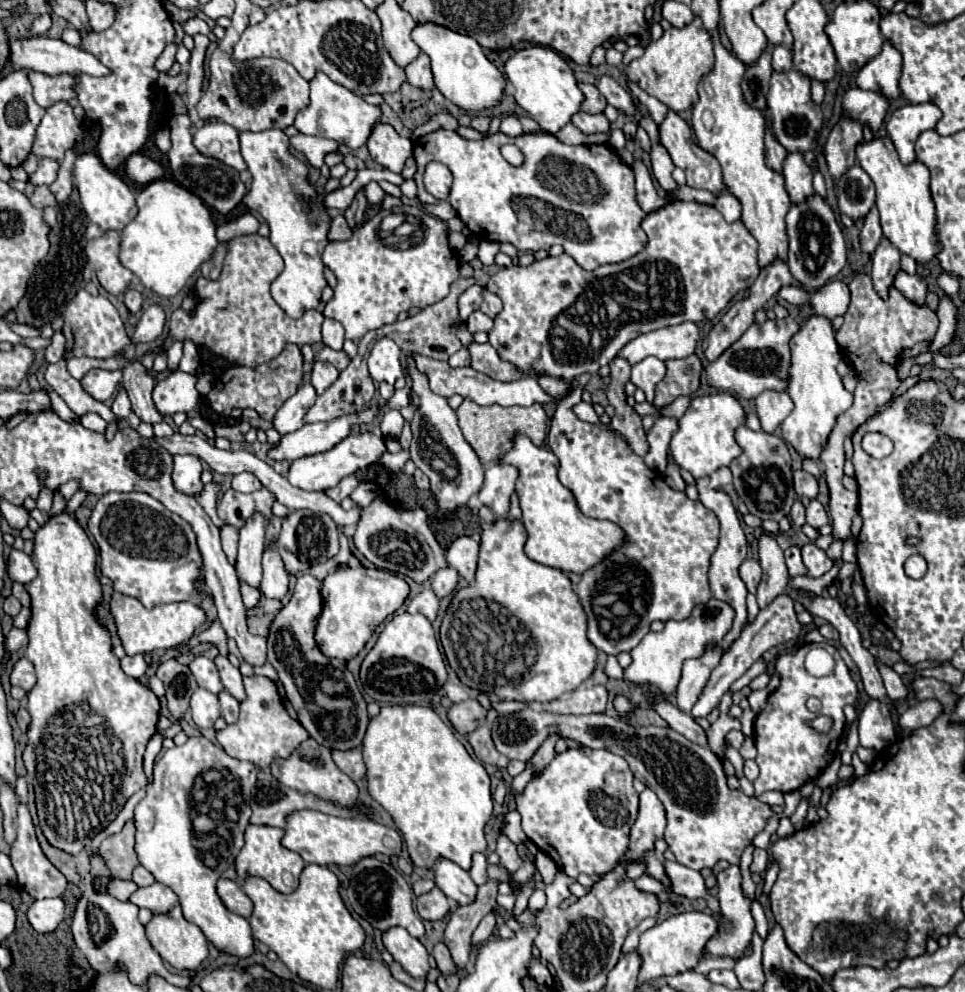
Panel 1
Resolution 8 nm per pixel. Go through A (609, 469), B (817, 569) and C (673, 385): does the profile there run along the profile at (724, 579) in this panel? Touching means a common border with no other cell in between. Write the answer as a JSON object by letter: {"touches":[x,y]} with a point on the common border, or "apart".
{"A":{"touches":[717,543]},"B":"apart","C":"apart"}

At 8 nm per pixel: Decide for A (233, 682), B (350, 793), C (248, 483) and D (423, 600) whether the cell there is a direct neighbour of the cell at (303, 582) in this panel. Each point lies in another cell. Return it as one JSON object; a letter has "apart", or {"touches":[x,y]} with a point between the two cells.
{"A":"apart","B":{"touches":[320,744]},"C":"apart","D":"apart"}

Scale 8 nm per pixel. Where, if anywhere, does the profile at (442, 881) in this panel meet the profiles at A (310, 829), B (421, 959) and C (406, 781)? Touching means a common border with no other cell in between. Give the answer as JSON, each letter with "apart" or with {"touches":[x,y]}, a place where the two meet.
{"A":"apart","B":"apart","C":{"touches":[451,860]}}

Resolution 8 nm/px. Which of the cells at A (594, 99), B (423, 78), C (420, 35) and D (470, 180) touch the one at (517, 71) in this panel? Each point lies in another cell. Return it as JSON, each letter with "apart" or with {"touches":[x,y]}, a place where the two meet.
{"A":{"touches":[582,95]},"B":"apart","C":{"touches":[505,79]},"D":{"touches":[548,131]}}

